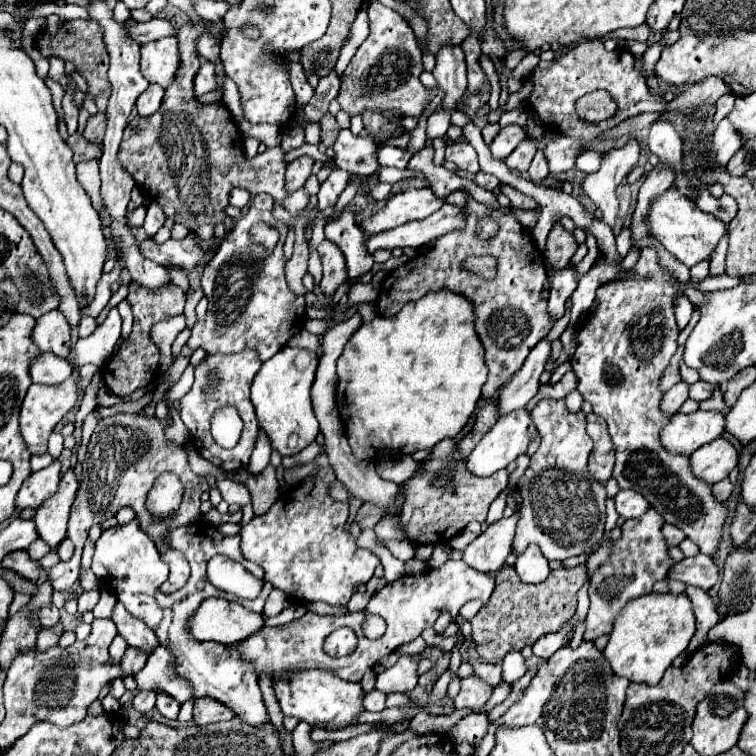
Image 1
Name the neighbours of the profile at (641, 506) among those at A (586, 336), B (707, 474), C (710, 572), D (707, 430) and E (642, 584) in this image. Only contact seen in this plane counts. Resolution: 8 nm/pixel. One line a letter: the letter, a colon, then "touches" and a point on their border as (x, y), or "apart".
A: touches (638, 492)
B: apart
C: apart
D: apart
E: touches (639, 516)

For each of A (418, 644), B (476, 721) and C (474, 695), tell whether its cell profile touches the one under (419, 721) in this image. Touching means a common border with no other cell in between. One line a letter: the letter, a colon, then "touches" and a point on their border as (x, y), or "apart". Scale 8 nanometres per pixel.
A: apart
B: touches (458, 721)
C: touches (464, 707)

